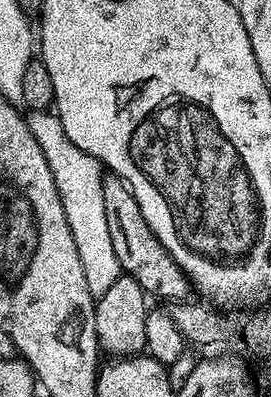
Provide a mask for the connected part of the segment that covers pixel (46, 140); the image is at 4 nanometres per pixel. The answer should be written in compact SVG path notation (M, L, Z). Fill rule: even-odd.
M32 111L27 114L26 120L30 127L30 135L34 135L34 139L38 141L38 147L42 149L42 155L46 157L46 163L50 167L50 175L54 177L54 187L58 189L66 213L66 223L70 225L74 247L78 249L78 259L82 263L86 287L92 292L93 298L98 299L104 293L100 287L100 269L92 251L94 245L110 243L110 235L98 235L110 233L110 227L106 227L106 211L102 208L104 177L101 175L99 162L72 142L70 135L66 135L60 118L53 112Z

